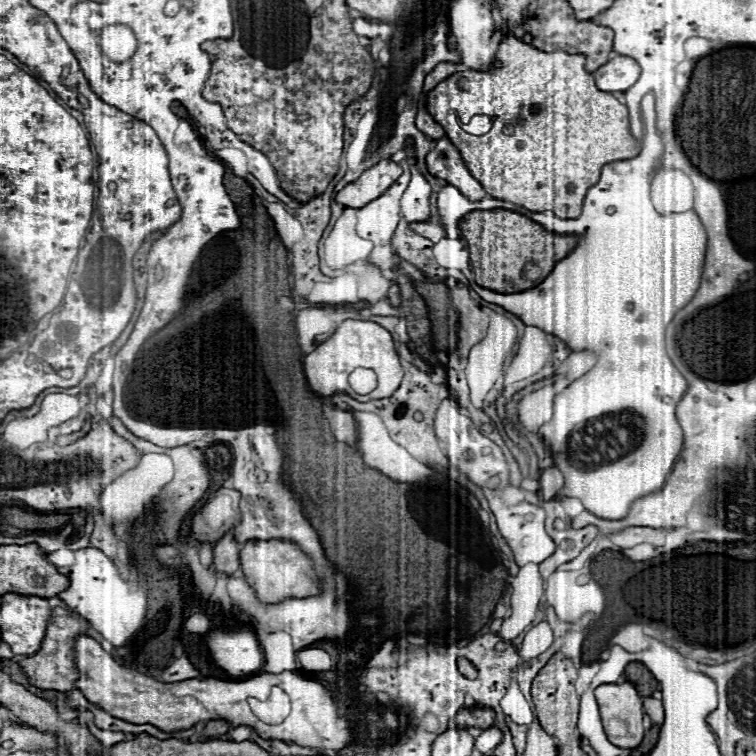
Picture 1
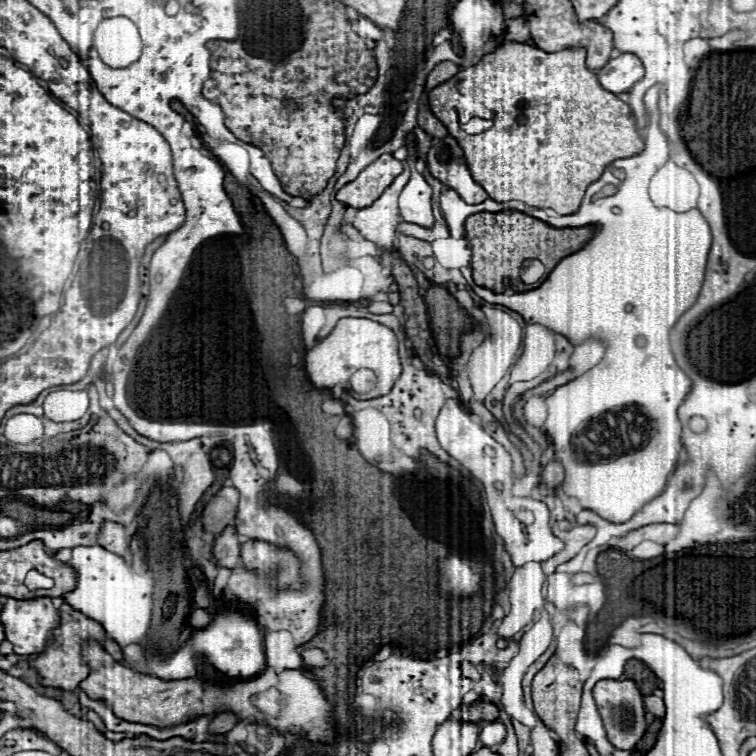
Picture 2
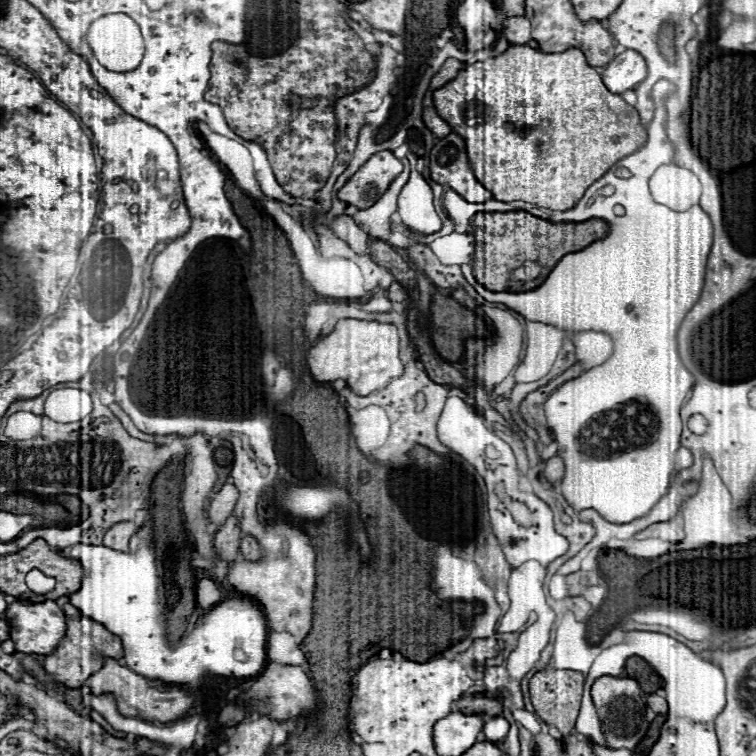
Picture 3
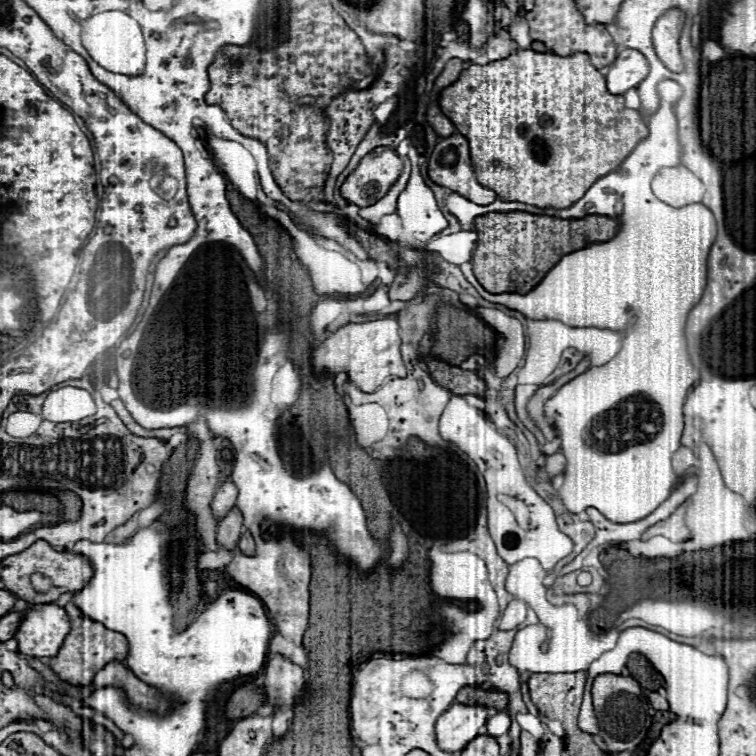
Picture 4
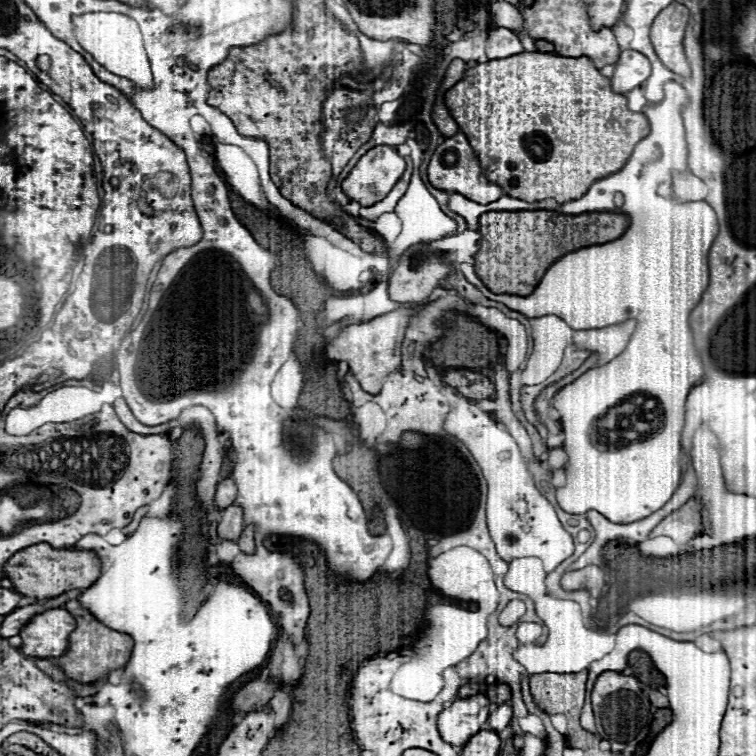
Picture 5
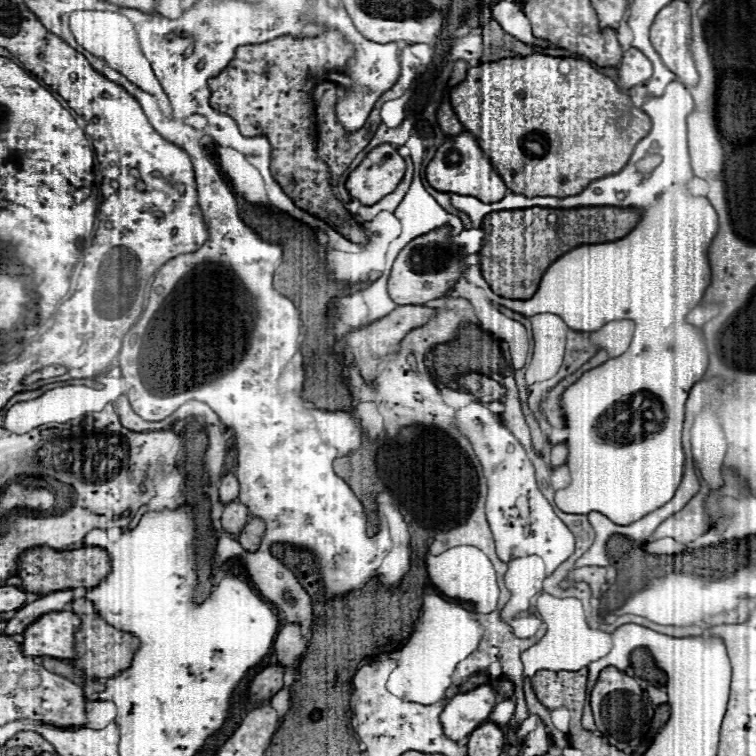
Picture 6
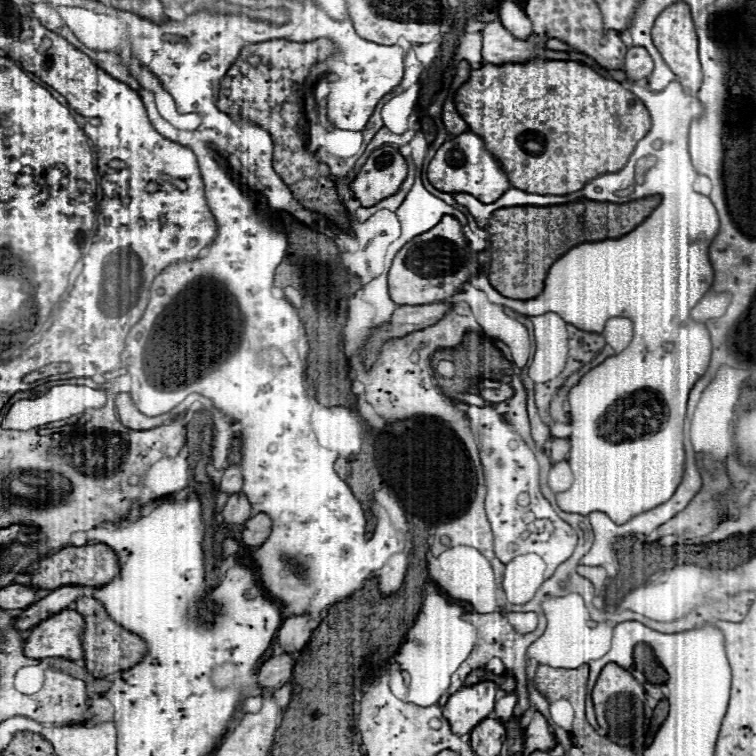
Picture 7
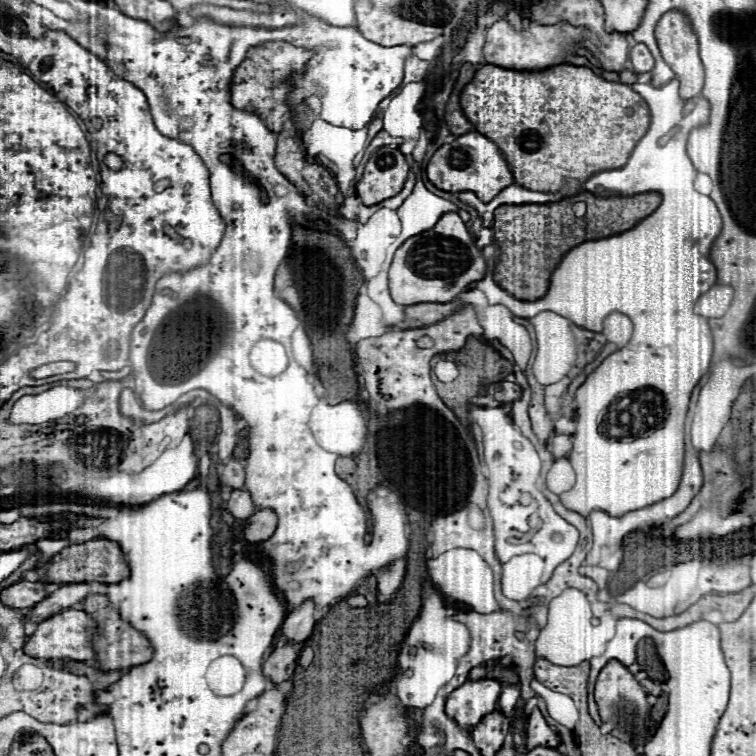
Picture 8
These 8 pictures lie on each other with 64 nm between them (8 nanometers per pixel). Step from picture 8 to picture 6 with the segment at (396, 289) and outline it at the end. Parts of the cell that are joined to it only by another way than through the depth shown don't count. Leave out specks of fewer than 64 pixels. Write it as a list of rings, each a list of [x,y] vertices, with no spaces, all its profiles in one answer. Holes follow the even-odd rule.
[[[442,226],[438,230],[432,230],[424,236],[414,238],[408,246],[404,246],[394,260],[390,278],[388,278],[388,292],[390,298],[404,306],[404,304],[426,304],[430,300],[442,298],[448,290],[454,288],[454,284],[464,276],[466,254],[458,244],[452,242],[452,232],[448,226]]]

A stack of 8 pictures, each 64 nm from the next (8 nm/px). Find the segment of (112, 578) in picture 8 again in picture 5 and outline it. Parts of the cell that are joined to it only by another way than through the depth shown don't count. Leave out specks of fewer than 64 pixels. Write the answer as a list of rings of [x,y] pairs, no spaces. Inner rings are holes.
[[[34,544],[14,554],[4,566],[6,578],[14,582],[14,590],[22,596],[34,596],[38,600],[60,596],[68,590],[90,588],[102,574],[102,562],[94,550],[56,550],[50,544]]]

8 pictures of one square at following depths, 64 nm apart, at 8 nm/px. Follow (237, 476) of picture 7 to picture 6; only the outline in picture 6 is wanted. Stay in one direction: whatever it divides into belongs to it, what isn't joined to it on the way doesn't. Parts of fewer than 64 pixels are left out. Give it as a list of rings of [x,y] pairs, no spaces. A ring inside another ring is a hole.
[[[228,472],[226,476],[222,476],[222,484],[220,484],[218,494],[220,494],[220,500],[224,504],[228,504],[228,502],[232,502],[232,500],[238,498],[238,478],[232,472]]]

